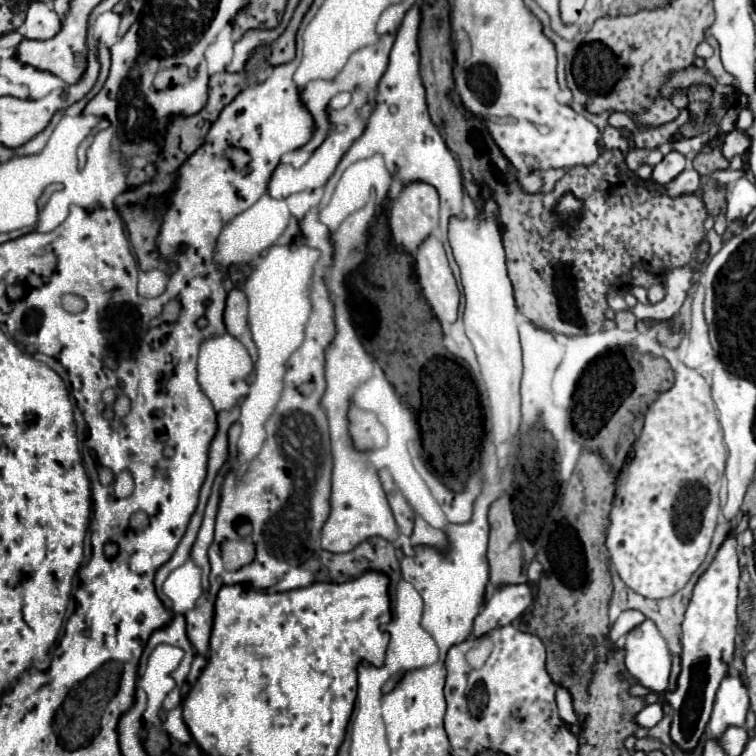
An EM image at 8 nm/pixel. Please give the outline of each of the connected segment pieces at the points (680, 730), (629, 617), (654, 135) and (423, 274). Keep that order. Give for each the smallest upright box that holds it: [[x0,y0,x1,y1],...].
[[666,536,738,750],[610,610,644,644],[634,108,690,148],[416,236,460,322]]

